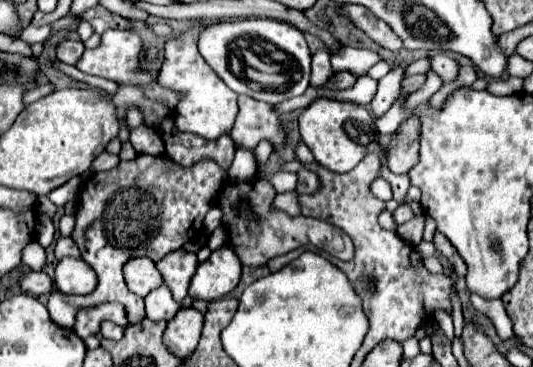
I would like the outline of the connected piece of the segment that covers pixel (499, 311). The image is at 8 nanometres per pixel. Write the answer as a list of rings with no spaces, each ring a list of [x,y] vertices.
[[[471,294],[471,304],[473,304],[473,308],[479,310],[479,312],[489,312],[489,318],[491,318],[491,322],[495,324],[497,334],[499,334],[499,338],[501,338],[503,342],[515,338],[515,334],[513,334],[513,324],[511,324],[511,320],[509,320],[509,316],[507,316],[501,300],[485,302],[485,300],[481,300],[477,294]]]

